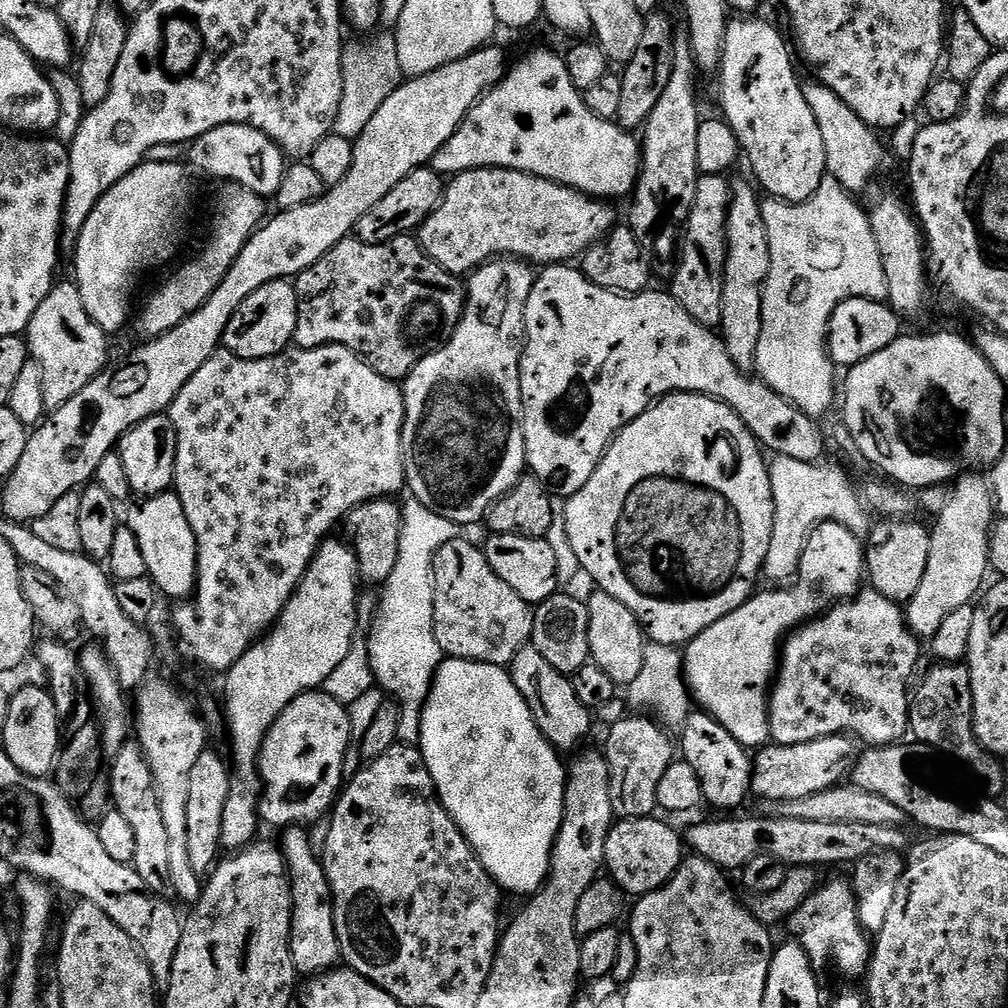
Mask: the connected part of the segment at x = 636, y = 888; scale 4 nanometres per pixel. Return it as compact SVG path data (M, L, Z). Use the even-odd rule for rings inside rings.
M655 815L643 816L637 820L617 819L606 838L604 868L621 892L632 898L639 898L657 892L671 880L686 859L686 844L664 820Z

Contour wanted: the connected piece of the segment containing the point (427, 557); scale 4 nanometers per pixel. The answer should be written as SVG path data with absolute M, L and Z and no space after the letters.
M415 498L409 499L409 504L403 505L402 511L404 518L402 520L402 538L398 542L398 562L394 566L394 574L390 574L388 583L383 585L382 592L384 597L380 600L380 609L376 612L376 621L372 624L372 633L367 633L366 639L369 646L369 658L372 663L372 672L375 676L375 683L391 699L396 700L398 706L401 707L401 721L398 724L397 738L401 744L415 744L420 743L420 731L422 730L422 722L420 721L424 716L424 703L428 701L429 694L432 693L432 679L435 678L436 672L440 669L442 663L442 653L438 646L438 638L434 638L434 602L436 601L436 591L432 585L432 563L438 554L438 550L442 550L442 546L446 546L446 542L457 539L458 525L450 522L446 518L442 518L442 514L434 514L434 510L430 510L430 506L422 506L422 502L418 502Z

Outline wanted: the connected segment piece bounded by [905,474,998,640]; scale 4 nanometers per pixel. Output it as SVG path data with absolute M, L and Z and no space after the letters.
M964 474L951 488L948 501L936 516L936 525L930 528L930 558L922 583L905 609L909 628L924 640L930 640L938 632L947 615L971 603L981 593L986 574L990 572L990 538L998 513L989 477Z

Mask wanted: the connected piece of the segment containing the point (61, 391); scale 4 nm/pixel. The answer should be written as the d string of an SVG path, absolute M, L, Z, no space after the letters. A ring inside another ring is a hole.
M57 283L42 306L34 310L26 333L31 359L42 370L42 398L44 407L55 410L66 406L78 390L82 390L97 374L103 372L108 360L109 337L86 314L82 294L75 283Z

